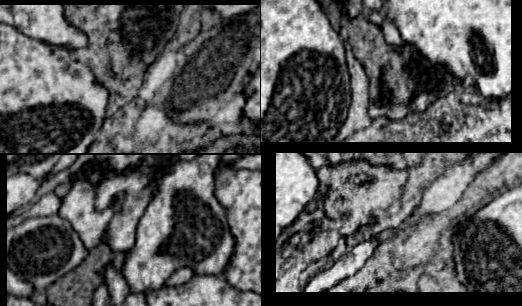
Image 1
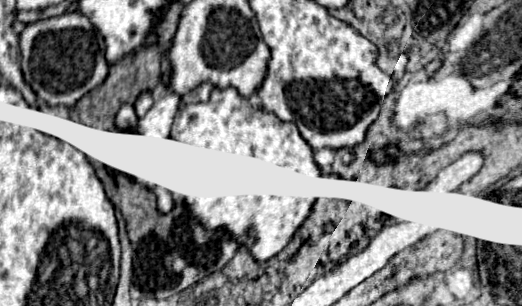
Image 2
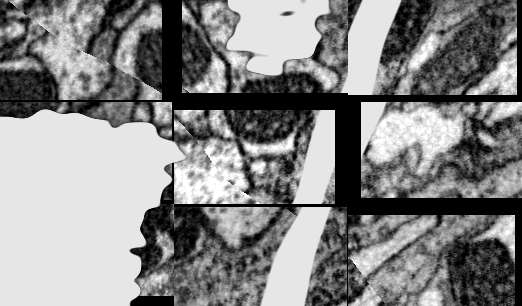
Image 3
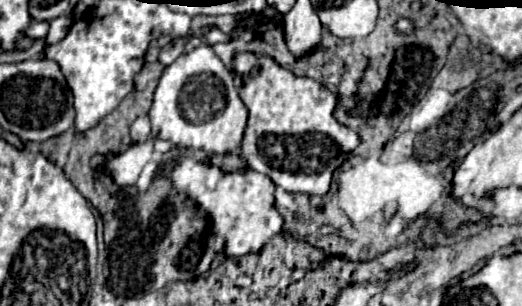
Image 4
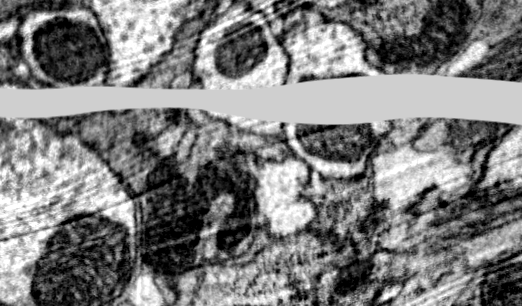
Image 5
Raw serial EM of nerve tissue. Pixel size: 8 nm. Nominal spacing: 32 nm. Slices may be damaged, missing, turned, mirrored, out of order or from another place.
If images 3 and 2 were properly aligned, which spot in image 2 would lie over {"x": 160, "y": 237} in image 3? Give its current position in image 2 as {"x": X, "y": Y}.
{"x": 182, "y": 260}

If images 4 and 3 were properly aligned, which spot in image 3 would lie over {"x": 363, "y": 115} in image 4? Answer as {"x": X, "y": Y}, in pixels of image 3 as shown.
{"x": 337, "y": 54}

